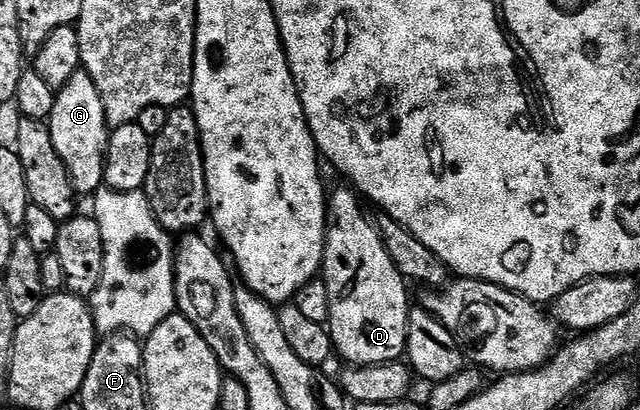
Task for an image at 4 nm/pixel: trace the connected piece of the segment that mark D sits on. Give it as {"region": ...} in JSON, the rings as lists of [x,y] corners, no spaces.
{"region":[[[349,186],[346,187],[339,191],[331,190],[326,204],[326,252],[322,258],[320,275],[328,285],[330,340],[334,342],[337,354],[347,359],[347,364],[371,367],[381,363],[397,363],[405,356],[406,338],[410,328],[412,300],[406,292],[408,283],[396,269],[392,257],[388,257],[388,249],[384,249],[384,241],[377,226],[371,220],[370,223],[366,220],[366,211],[362,208],[363,200]]]}

